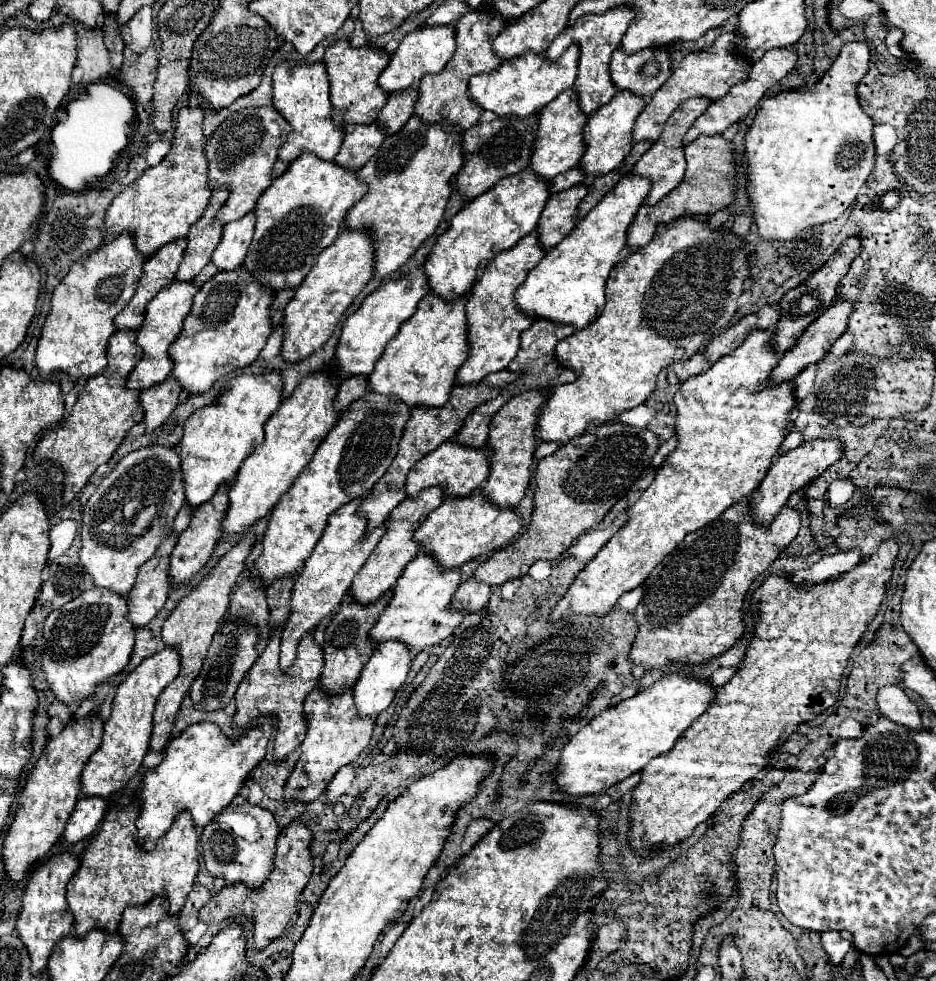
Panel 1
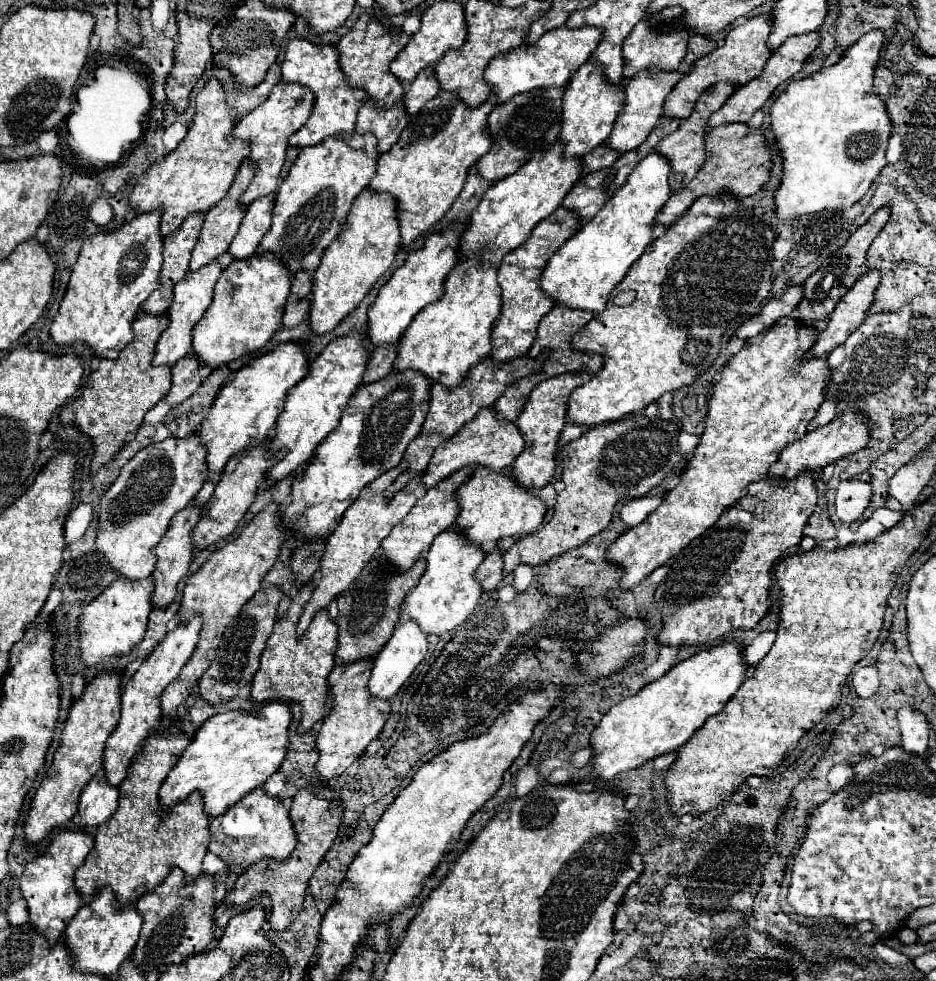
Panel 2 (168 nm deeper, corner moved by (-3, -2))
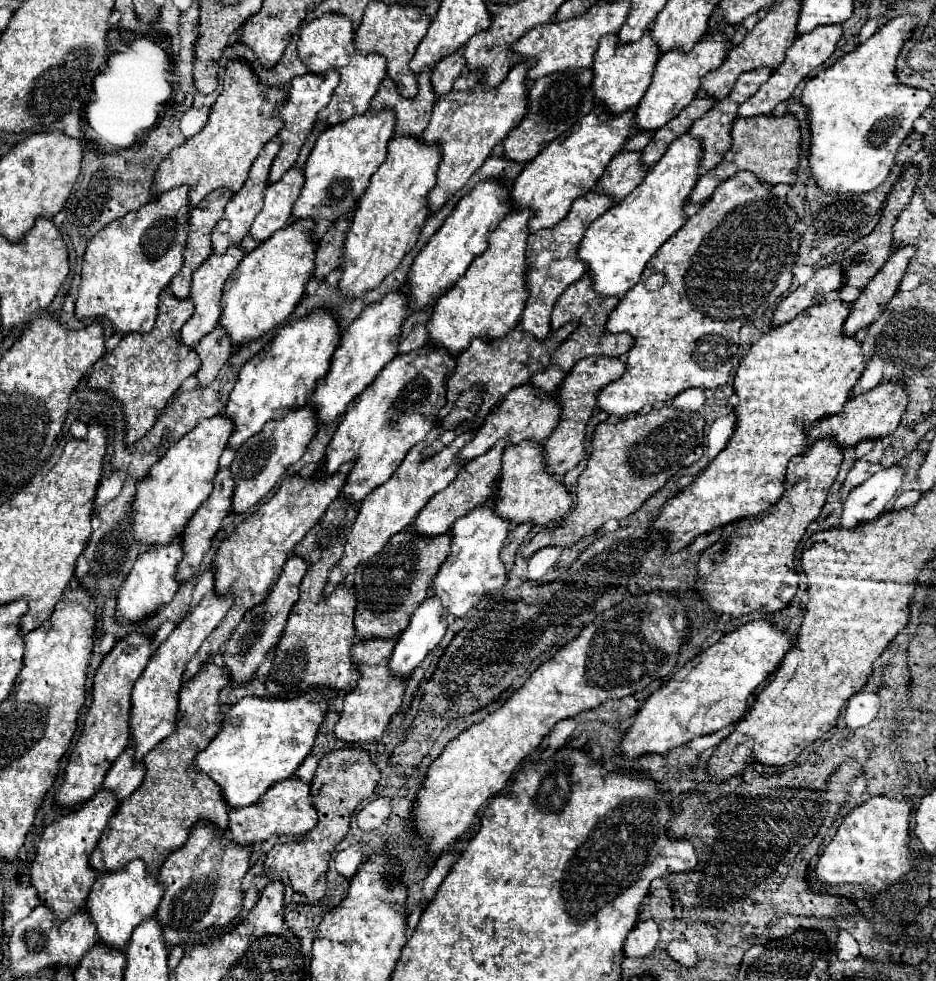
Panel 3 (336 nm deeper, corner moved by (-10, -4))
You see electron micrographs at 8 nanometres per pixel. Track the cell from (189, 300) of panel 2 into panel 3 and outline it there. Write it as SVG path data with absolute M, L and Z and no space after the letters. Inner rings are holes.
M234 244L234 246L228 246L228 250L224 254L210 254L202 266L198 270L194 270L192 274L192 290L190 290L190 298L192 302L196 302L196 310L192 314L192 318L184 324L182 328L182 344L186 346L194 346L196 342L200 342L208 332L212 332L216 326L218 326L218 320L220 320L220 314L222 314L222 308L220 308L220 298L222 298L222 288L224 288L224 282L228 280L228 276L234 272L234 268L240 264L240 260L244 258L244 248L242 244Z

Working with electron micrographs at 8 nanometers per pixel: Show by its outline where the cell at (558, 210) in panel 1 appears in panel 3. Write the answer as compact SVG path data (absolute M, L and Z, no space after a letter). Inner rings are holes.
M620 152L610 160L596 190L612 196L614 202L620 202L644 180L648 170L650 168L642 162L642 152Z

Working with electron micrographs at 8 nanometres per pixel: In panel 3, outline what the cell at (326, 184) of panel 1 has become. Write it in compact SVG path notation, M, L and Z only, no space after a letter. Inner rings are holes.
M370 108L366 114L358 114L346 122L328 126L328 130L318 136L306 162L306 182L300 198L294 204L292 220L312 218L316 222L316 228L326 230L334 224L336 218L348 214L368 188L372 174L386 160L386 146L394 134L394 124L396 114L390 112L390 108L380 112Z

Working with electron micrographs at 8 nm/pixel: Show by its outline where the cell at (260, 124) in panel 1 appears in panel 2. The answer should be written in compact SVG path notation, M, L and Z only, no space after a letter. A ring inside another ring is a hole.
M279 82L269 100L263 102L259 108L255 108L253 112L249 112L247 116L243 116L235 128L233 128L233 138L239 140L247 140L247 144L251 144L251 154L249 160L253 160L257 164L255 176L249 184L249 188L245 190L245 194L241 196L239 204L241 206L249 206L253 200L267 196L271 192L277 192L279 188L279 172L281 166L285 162L285 152L287 152L287 140L293 132L297 132L309 118L311 114L311 104L313 104L313 96L311 92L307 92L307 88L303 88L301 84L283 84Z

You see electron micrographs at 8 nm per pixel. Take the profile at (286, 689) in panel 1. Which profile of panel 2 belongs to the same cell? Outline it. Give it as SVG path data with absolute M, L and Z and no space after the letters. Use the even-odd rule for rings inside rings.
M313 582L305 584L299 594L291 600L287 614L275 622L275 628L267 640L267 646L261 654L261 668L257 670L251 684L251 702L269 702L269 700L293 700L301 706L299 734L309 732L317 722L321 722L331 712L331 698L327 692L327 676L333 670L333 654L337 648L337 626L329 620L329 612L317 612L311 626L303 634L303 640L297 638L295 628L297 620L303 614L305 598L311 598Z

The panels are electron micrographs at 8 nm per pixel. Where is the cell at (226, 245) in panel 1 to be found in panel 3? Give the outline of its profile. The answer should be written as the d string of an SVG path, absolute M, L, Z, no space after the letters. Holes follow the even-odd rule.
M292 166L278 182L272 182L266 188L264 208L250 228L250 234L258 242L264 242L278 228L284 228L290 222L292 206L298 200L302 186L304 186L304 170Z

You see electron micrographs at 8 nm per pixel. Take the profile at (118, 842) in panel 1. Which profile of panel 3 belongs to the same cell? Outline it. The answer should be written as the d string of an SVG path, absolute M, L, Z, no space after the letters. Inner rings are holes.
M210 656L206 658L202 670L182 686L178 728L158 746L154 746L150 754L146 754L146 776L140 788L130 798L124 798L120 802L120 808L110 818L96 850L90 856L90 864L96 870L120 870L120 866L126 866L134 858L146 860L150 872L160 870L168 854L188 840L194 822L198 822L200 818L208 818L220 830L226 830L230 808L222 800L220 786L208 774L194 770L194 758L212 742L212 738L222 728L222 716L226 714L226 708L222 704L222 690L228 684L230 674L222 664L218 664L216 656Z

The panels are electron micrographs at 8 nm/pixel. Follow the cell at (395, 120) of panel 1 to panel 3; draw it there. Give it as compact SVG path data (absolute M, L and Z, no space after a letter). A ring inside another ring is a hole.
M458 50L446 58L442 58L436 66L434 66L434 74L432 74L432 86L434 86L434 92L438 96L442 94L448 94L452 90L452 84L454 80L464 72L466 68L466 62L464 62L464 54Z

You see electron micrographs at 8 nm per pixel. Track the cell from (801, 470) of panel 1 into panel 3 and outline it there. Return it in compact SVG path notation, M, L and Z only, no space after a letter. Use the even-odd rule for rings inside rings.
M880 382L876 388L872 388L864 394L858 394L856 398L850 398L840 414L834 414L834 416L828 416L828 418L822 418L820 422L816 422L810 428L808 436L810 436L810 440L822 440L822 438L834 436L834 440L842 448L856 446L858 442L862 442L866 438L882 438L896 430L896 426L900 424L900 418L906 410L906 404L908 404L908 390L902 382Z

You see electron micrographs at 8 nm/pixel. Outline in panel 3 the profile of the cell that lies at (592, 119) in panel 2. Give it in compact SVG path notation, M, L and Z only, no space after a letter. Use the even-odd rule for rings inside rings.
M646 30L640 40L630 44L620 44L618 34L608 34L600 40L600 46L596 50L594 64L592 64L594 82L590 92L594 94L596 102L602 102L606 106L606 112L600 114L602 120L606 120L610 114L620 114L624 110L638 106L638 102L642 100L642 94L652 82L658 58L660 58L660 46L650 36L650 30Z

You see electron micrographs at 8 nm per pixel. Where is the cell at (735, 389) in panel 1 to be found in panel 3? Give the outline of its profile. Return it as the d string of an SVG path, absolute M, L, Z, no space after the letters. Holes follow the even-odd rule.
M834 298L832 302L816 304L804 310L792 322L772 328L770 330L772 334L764 334L752 344L750 352L746 354L746 360L740 364L734 378L734 390L740 402L736 406L738 424L732 440L708 464L708 468L696 476L692 484L688 484L676 496L666 500L660 516L652 524L654 530L668 532L670 542L668 552L682 550L696 536L706 534L718 526L764 512L768 506L778 502L778 498L786 492L784 484L788 462L806 452L808 428L830 414L838 414L838 410L842 410L842 406L848 402L850 392L856 386L858 378L866 370L868 356L862 352L862 346L854 336L846 336L842 332L842 324L848 318L848 314L850 304L842 302L840 298Z

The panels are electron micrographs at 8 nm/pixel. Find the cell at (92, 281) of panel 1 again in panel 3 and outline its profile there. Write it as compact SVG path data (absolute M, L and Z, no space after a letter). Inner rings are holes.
M176 186L138 210L114 220L88 242L82 284L76 300L78 318L108 318L116 332L150 332L160 304L160 292L180 272L188 242L188 186Z

